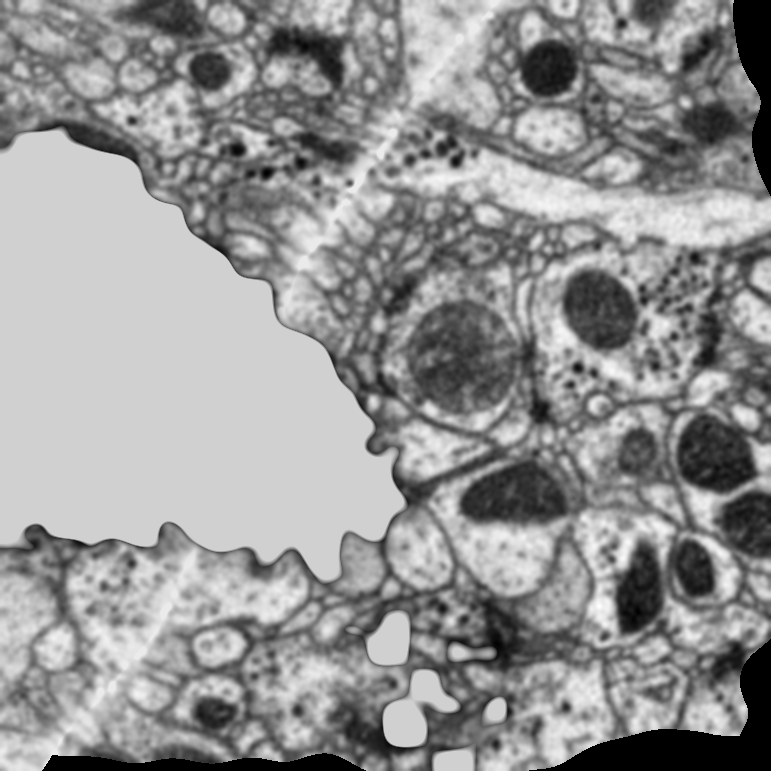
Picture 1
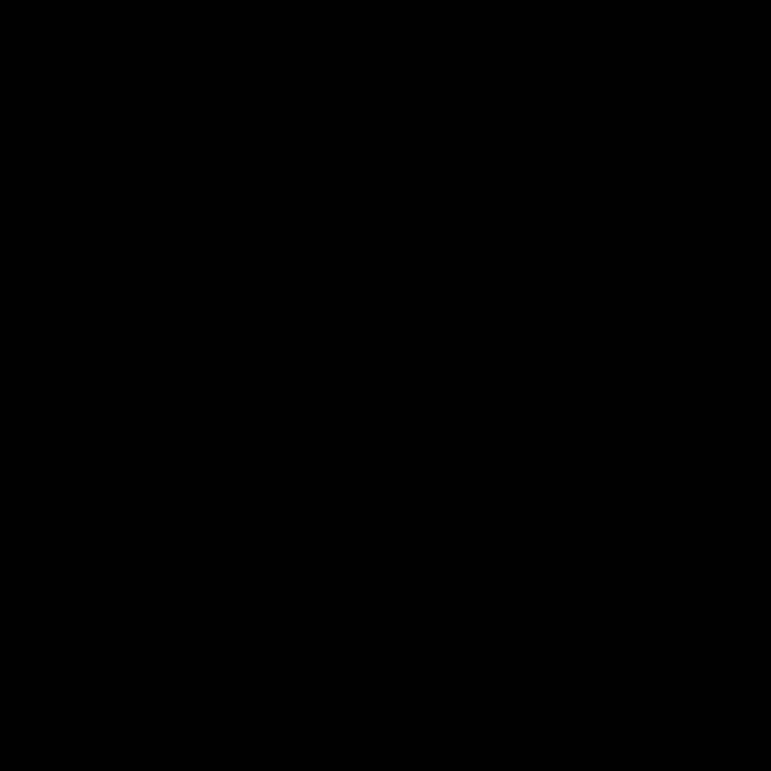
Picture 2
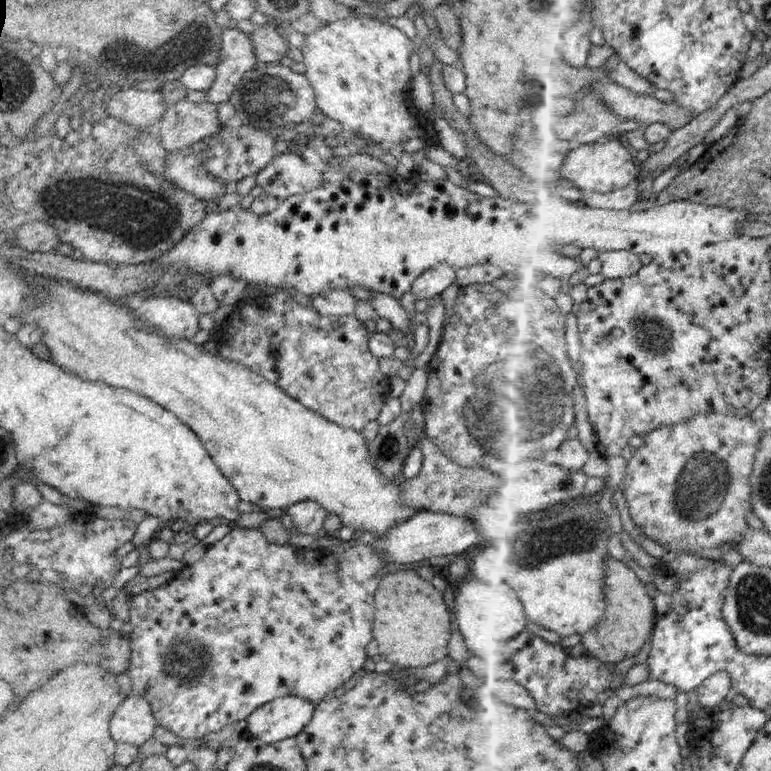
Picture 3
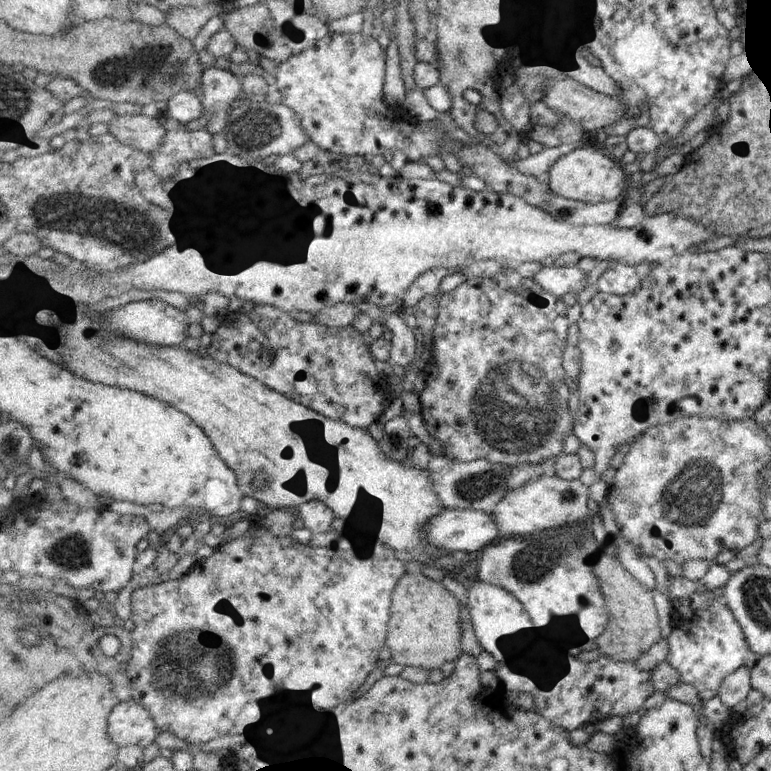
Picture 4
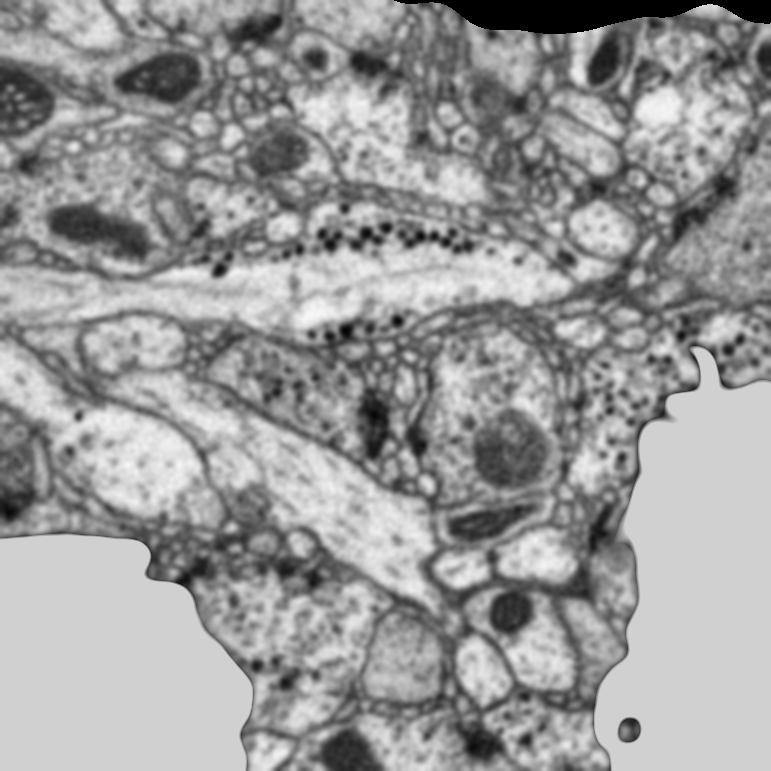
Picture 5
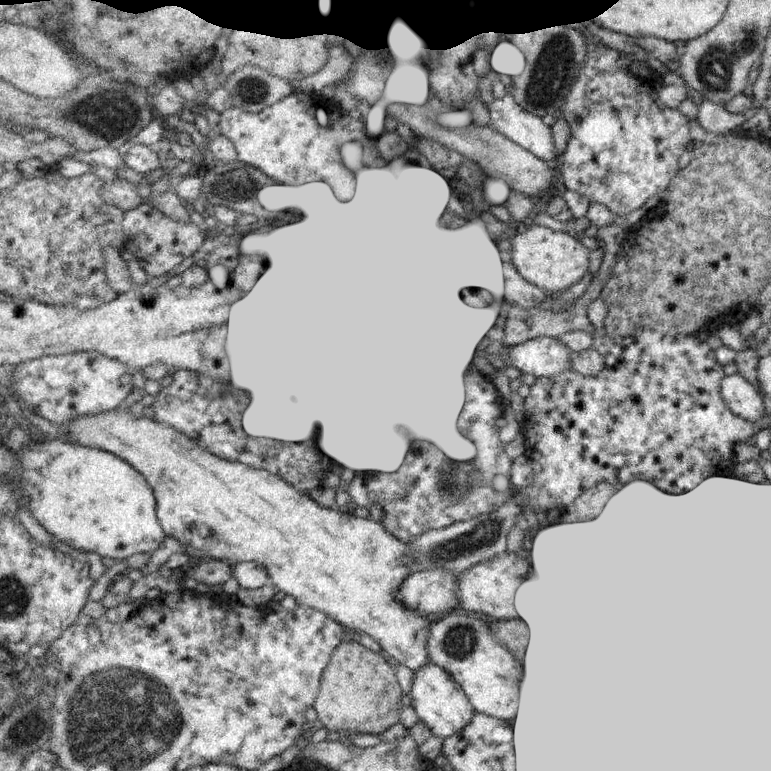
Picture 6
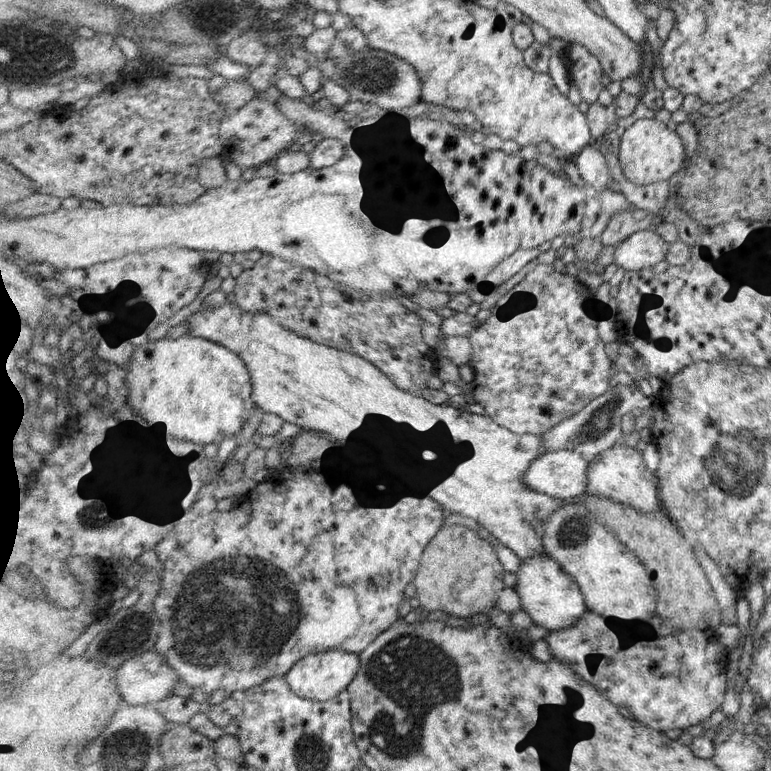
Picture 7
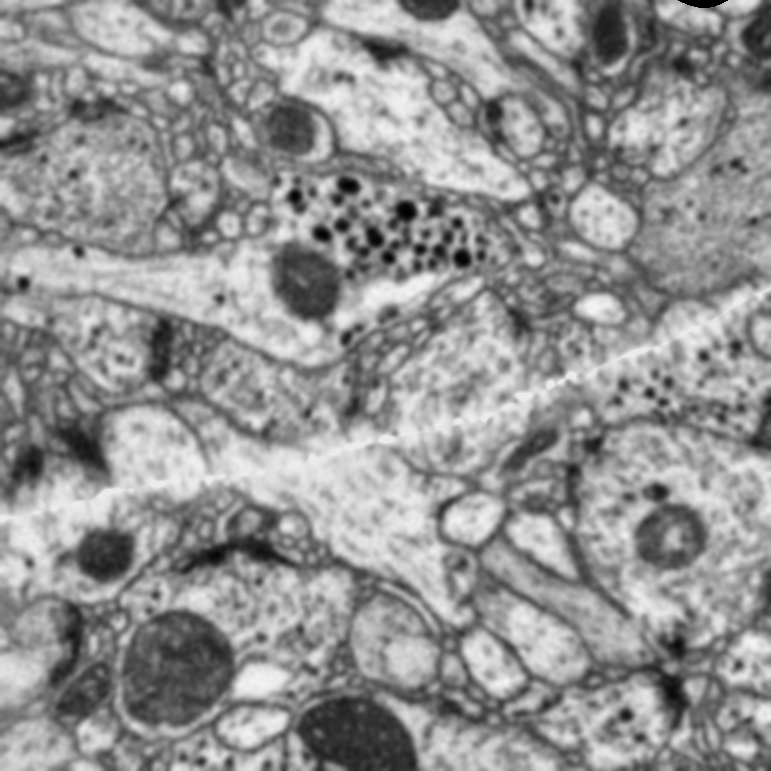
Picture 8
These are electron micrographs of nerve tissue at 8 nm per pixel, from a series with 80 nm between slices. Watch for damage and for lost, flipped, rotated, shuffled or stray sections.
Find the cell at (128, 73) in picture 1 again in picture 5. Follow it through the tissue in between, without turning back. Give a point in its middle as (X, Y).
(221, 166)

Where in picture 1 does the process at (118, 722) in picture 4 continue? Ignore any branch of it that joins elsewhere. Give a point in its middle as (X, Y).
(59, 651)

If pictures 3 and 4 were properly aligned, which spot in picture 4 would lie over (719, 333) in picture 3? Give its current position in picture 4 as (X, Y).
(716, 346)

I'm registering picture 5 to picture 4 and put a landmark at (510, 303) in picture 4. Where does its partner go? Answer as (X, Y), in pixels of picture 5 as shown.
(513, 348)

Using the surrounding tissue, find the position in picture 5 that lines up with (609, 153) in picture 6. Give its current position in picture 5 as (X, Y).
(669, 131)

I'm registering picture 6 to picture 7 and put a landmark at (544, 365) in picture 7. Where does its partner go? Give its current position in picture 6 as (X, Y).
(437, 458)

